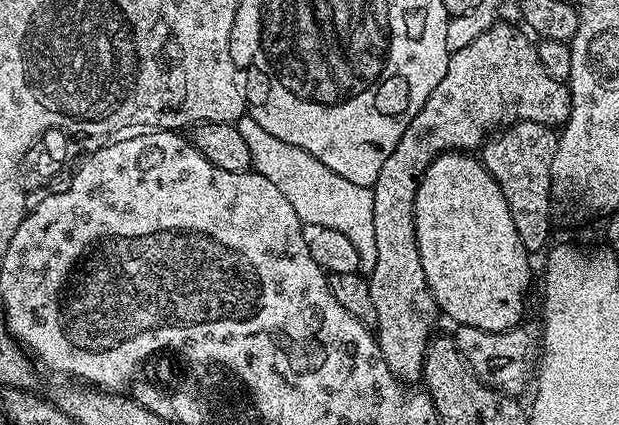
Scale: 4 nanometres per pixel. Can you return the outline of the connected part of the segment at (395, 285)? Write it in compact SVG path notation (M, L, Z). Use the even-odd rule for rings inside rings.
M498 21L483 32L483 36L471 40L467 48L452 51L447 64L447 76L443 76L435 92L427 96L427 104L419 108L415 120L407 124L407 132L403 132L397 150L387 156L383 169L371 187L375 200L375 268L368 271L367 277L377 317L375 337L387 368L391 368L393 375L402 383L417 384L422 381L425 350L429 347L430 338L434 337L436 330L433 329L439 319L437 301L423 276L423 264L419 261L413 219L415 192L427 168L440 154L476 151L490 135L510 126L512 122L538 122L544 126L560 128L569 118L571 96L568 85L553 78L545 71L543 64L539 64L537 47L532 41L529 43L528 37L530 35L524 29Z

